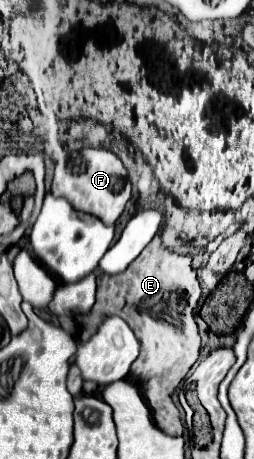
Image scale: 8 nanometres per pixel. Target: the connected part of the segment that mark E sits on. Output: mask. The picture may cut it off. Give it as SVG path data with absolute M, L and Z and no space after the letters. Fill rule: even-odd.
M156 236L156 240L152 240L152 244L148 244L148 248L120 276L98 278L92 318L116 314L134 330L142 350L138 360L132 364L130 374L140 380L156 426L170 436L182 436L184 430L178 408L172 402L172 392L190 372L200 354L200 336L194 322L194 308L198 304L198 298L200 284L196 278L196 270L192 268L192 258L174 254L164 248L160 236ZM178 310L186 310L186 318Z

